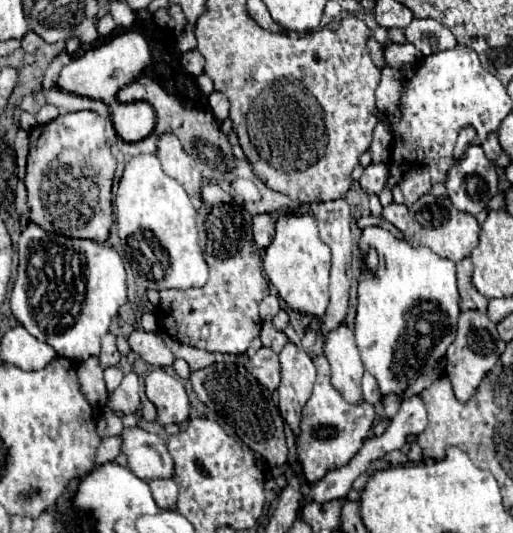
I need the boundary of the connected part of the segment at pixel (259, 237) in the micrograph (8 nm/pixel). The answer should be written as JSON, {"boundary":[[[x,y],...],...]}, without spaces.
{"boundary":[[[269,214],[253,216],[253,240],[259,250],[265,250],[273,240],[273,220]]]}

